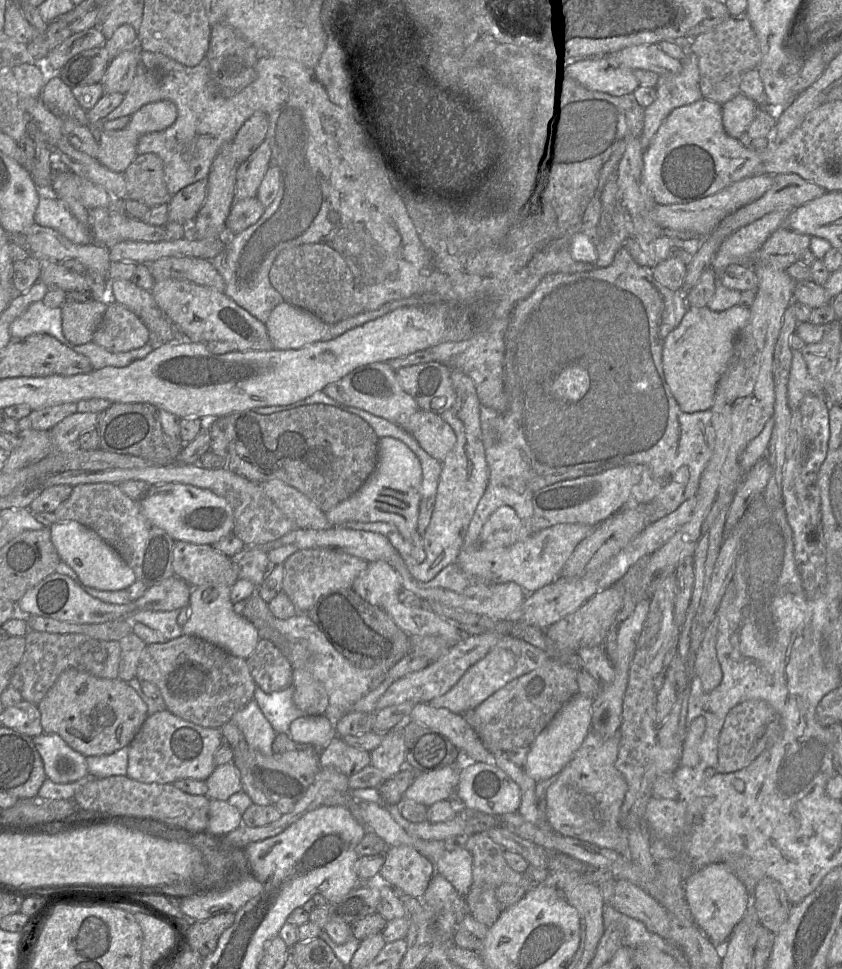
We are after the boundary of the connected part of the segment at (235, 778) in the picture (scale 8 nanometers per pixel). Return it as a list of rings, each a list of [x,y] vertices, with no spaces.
[[[233,762],[216,766],[205,782],[205,795],[210,800],[227,801],[231,795],[242,790],[240,772]]]

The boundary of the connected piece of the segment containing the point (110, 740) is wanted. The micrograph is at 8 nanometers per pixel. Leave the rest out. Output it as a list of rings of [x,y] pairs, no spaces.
[[[68,668],[39,702],[43,733],[59,735],[85,757],[112,754],[129,746],[148,717],[146,704],[137,692],[120,679],[103,679]]]

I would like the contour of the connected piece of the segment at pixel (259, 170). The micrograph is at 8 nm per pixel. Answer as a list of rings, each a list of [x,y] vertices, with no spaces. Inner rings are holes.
[[[267,138],[239,165],[236,173],[235,200],[257,197],[258,188],[272,163]]]

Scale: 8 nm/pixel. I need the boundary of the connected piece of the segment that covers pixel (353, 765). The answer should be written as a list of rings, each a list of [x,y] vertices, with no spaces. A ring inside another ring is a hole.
[[[339,736],[333,738],[318,755],[320,767],[331,767],[351,776],[371,764],[370,753],[346,744]]]

